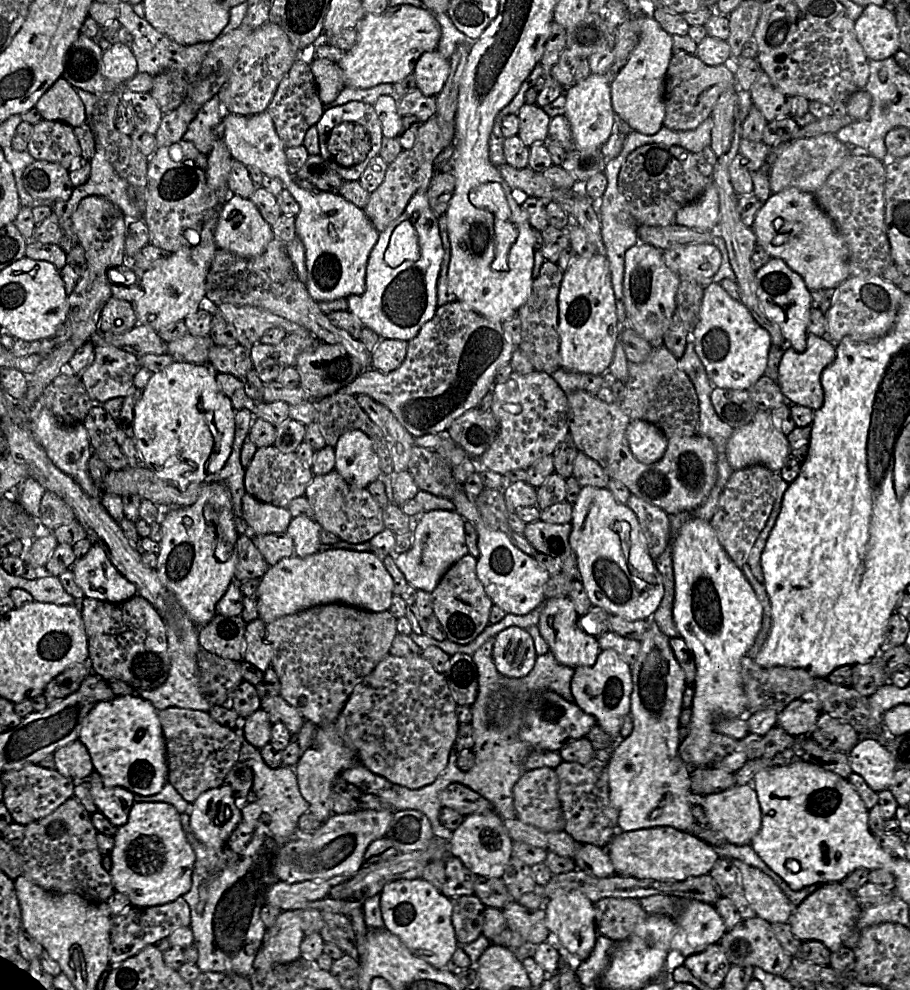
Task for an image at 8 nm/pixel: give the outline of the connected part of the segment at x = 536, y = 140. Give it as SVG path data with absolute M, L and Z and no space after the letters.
M524 104L517 114L519 118L518 136L527 147L543 143L548 138L548 127L551 118L543 108L536 104Z

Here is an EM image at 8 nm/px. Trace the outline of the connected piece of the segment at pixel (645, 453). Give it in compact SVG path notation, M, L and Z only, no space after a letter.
M631 420L626 437L633 456L644 464L659 461L668 444L667 437L657 426L643 420Z

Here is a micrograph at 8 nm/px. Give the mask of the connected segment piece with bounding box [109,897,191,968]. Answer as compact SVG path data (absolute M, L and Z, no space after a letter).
M182 897L176 900L150 907L130 906L122 913L111 917L109 966L117 966L124 960L136 955L148 945L156 945L180 927L188 927L191 923L189 905Z

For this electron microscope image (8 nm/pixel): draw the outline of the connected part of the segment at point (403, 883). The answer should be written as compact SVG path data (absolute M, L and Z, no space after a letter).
M424 878L392 881L382 890L381 911L386 928L397 935L412 954L436 969L446 965L458 948L452 923L451 898Z

